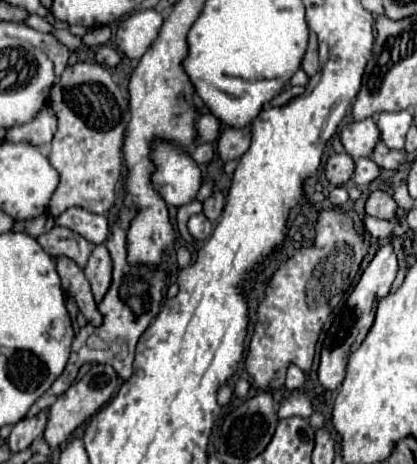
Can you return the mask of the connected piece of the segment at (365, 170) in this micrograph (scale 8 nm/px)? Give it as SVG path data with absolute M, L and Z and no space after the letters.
M359 158L355 162L353 182L357 186L365 186L365 184L371 184L375 178L379 178L379 174L381 174L381 170L379 170L379 166L371 158Z

